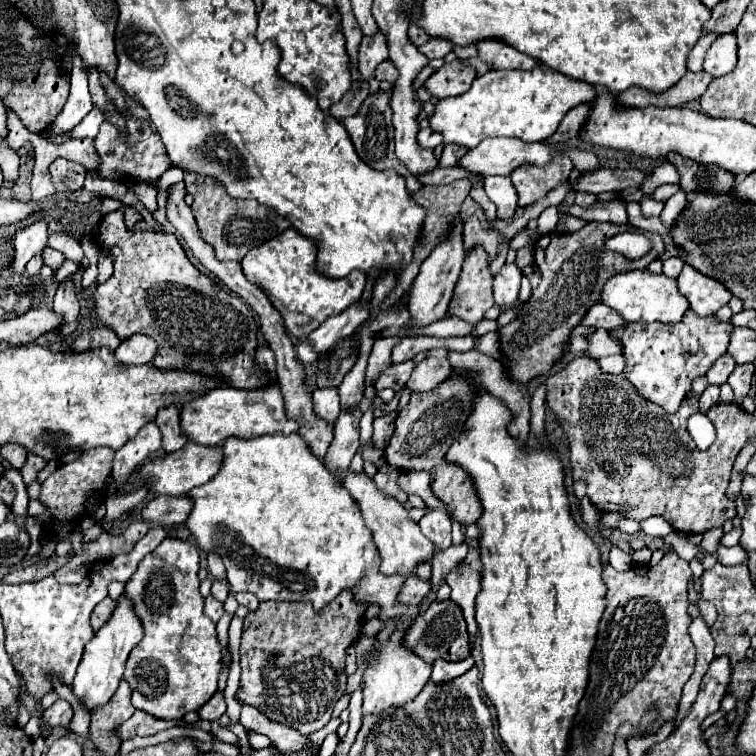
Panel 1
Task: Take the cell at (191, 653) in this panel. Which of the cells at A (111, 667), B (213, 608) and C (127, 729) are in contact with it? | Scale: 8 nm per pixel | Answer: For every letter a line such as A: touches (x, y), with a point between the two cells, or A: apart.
A: touches (142, 627)
B: touches (205, 613)
C: touches (157, 717)

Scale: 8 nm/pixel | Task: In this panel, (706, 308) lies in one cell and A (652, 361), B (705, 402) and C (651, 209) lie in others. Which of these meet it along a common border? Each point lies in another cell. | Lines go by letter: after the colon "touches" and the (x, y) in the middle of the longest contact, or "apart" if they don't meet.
A: touches (701, 314)
B: apart
C: apart

